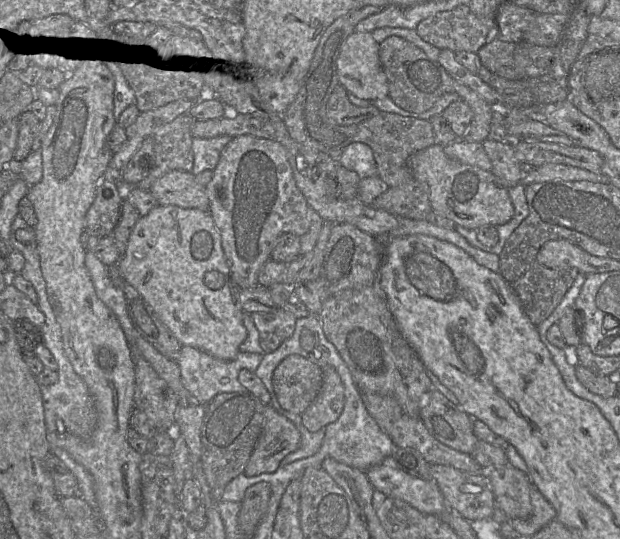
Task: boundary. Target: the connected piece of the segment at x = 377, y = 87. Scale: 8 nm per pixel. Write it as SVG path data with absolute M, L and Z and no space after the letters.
M353 32L343 43L336 61L339 84L357 98L374 101L389 96L387 77L379 59L379 43L370 32Z

